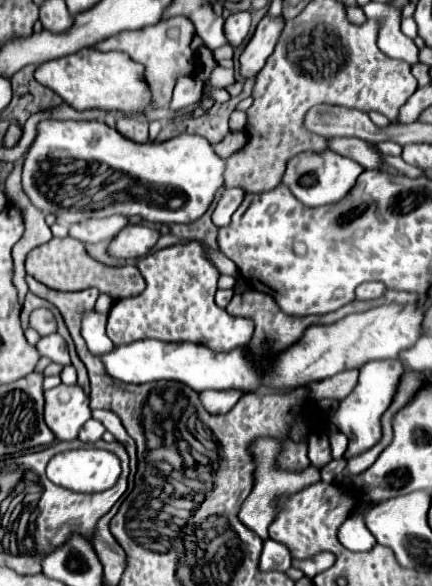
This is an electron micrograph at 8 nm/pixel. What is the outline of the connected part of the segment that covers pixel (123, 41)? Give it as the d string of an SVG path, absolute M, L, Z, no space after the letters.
M173 16L173 18L161 20L155 26L115 34L115 36L111 36L107 40L97 42L93 48L101 50L101 52L109 52L109 50L129 52L131 60L143 64L145 66L145 80L147 80L147 84L149 84L149 88L153 92L153 106L161 108L161 106L169 104L177 76L193 76L195 70L197 70L195 54L189 48L191 40L193 40L193 34L195 34L195 26L193 26L193 22L189 18Z

